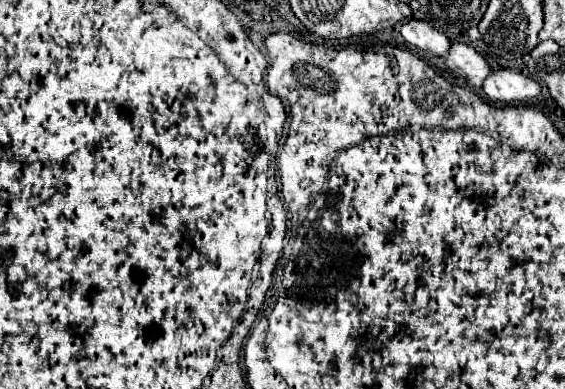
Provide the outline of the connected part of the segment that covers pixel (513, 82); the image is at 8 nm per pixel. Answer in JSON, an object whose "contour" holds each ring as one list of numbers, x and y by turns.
{"contour":[[512,69,492,71,488,75,488,81,484,81,482,89,484,89,486,97,496,103,524,101,524,99,532,99,540,93,540,85,534,79,530,79,522,73,516,73]]}

